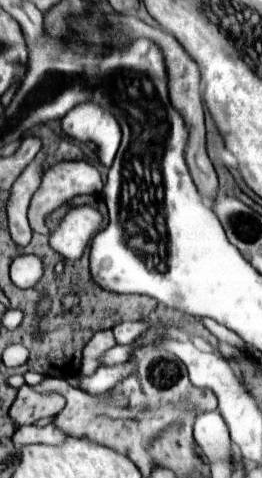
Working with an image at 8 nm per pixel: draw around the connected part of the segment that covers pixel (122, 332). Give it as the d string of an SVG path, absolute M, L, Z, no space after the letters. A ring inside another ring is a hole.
M138 321L138 323L120 323L112 327L116 343L132 343L146 329L146 325L148 325L146 321Z

